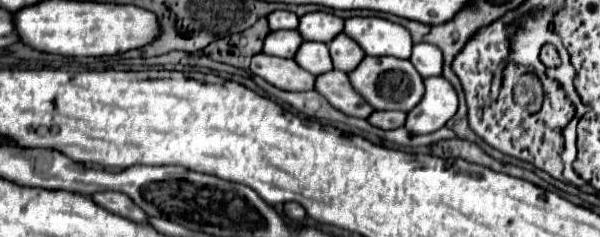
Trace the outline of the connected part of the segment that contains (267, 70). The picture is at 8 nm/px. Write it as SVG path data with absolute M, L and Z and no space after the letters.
M257 53L251 59L249 71L285 91L309 91L315 83L315 77L301 69L293 59L281 59L265 53Z

